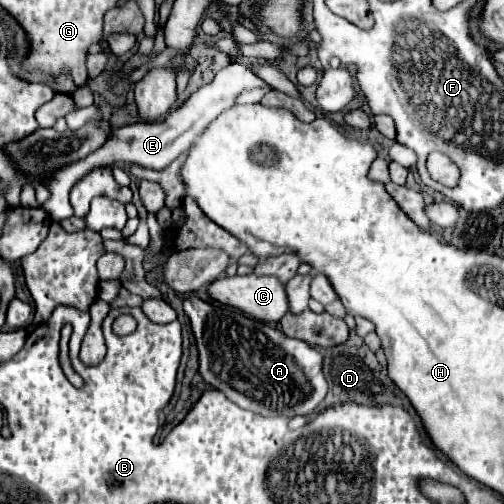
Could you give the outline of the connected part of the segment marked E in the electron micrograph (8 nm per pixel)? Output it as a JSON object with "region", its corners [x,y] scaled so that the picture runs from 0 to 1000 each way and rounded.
{"region":[[[454,123],[427,147],[419,167],[383,183],[367,198],[367,206],[355,210],[351,218],[335,222],[335,230],[327,230],[323,242],[256,246],[252,254],[232,254],[212,270],[208,286],[200,294],[192,294],[185,306],[177,306],[177,313],[161,313],[161,321],[145,321],[145,329],[129,329],[129,337],[121,337],[121,345],[113,345],[113,353],[105,353],[105,361],[97,361],[97,369],[89,369],[101,381],[97,397],[89,401],[89,417],[101,425],[101,433],[109,440],[141,433],[147,417],[139,405],[137,381],[165,349],[173,349],[188,333],[216,333],[232,321],[244,321],[244,325],[260,321],[260,325],[272,325],[280,333],[300,333],[300,337],[331,333],[359,302],[367,302],[379,290],[379,282],[391,274],[391,266],[399,266],[415,250],[415,242],[438,226],[438,218],[462,210],[462,194],[478,179],[510,175],[510,171],[526,171],[526,163],[514,159],[486,127]]]}

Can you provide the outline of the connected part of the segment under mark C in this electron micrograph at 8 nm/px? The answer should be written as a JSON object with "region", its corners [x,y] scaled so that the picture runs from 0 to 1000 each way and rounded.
{"region":[[[462,548],[462,552],[438,552],[427,556],[411,567],[411,579],[423,595],[446,603],[446,607],[462,607],[474,611],[482,619],[490,619],[494,627],[522,635],[522,639],[554,639],[558,627],[573,615],[573,599],[569,599],[569,583],[565,583],[565,567],[546,552],[546,548]]]}

